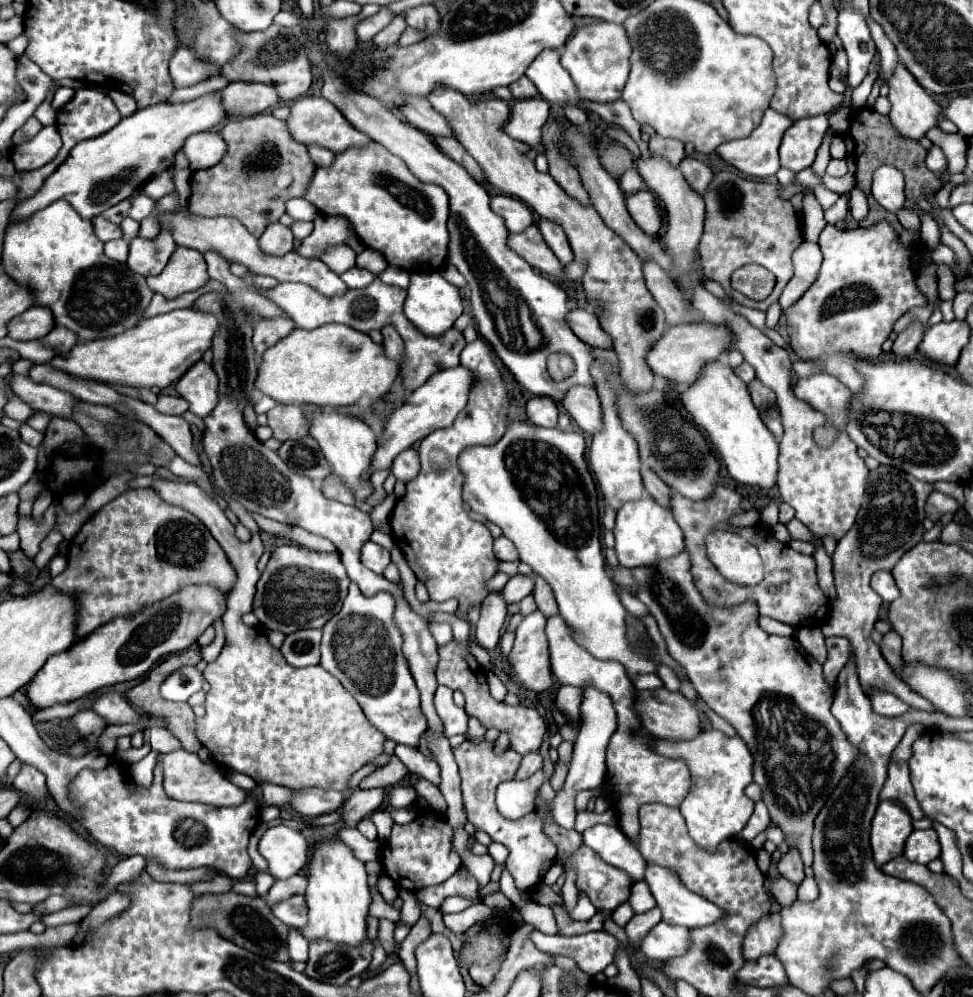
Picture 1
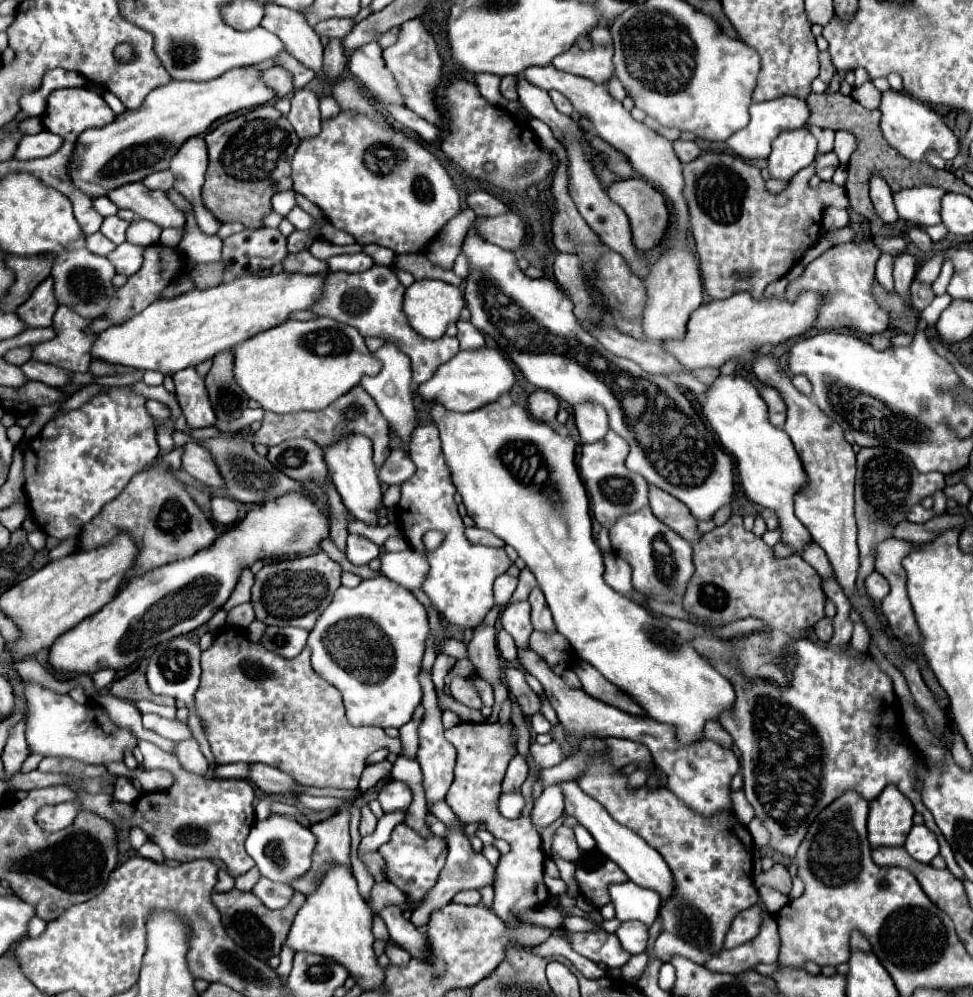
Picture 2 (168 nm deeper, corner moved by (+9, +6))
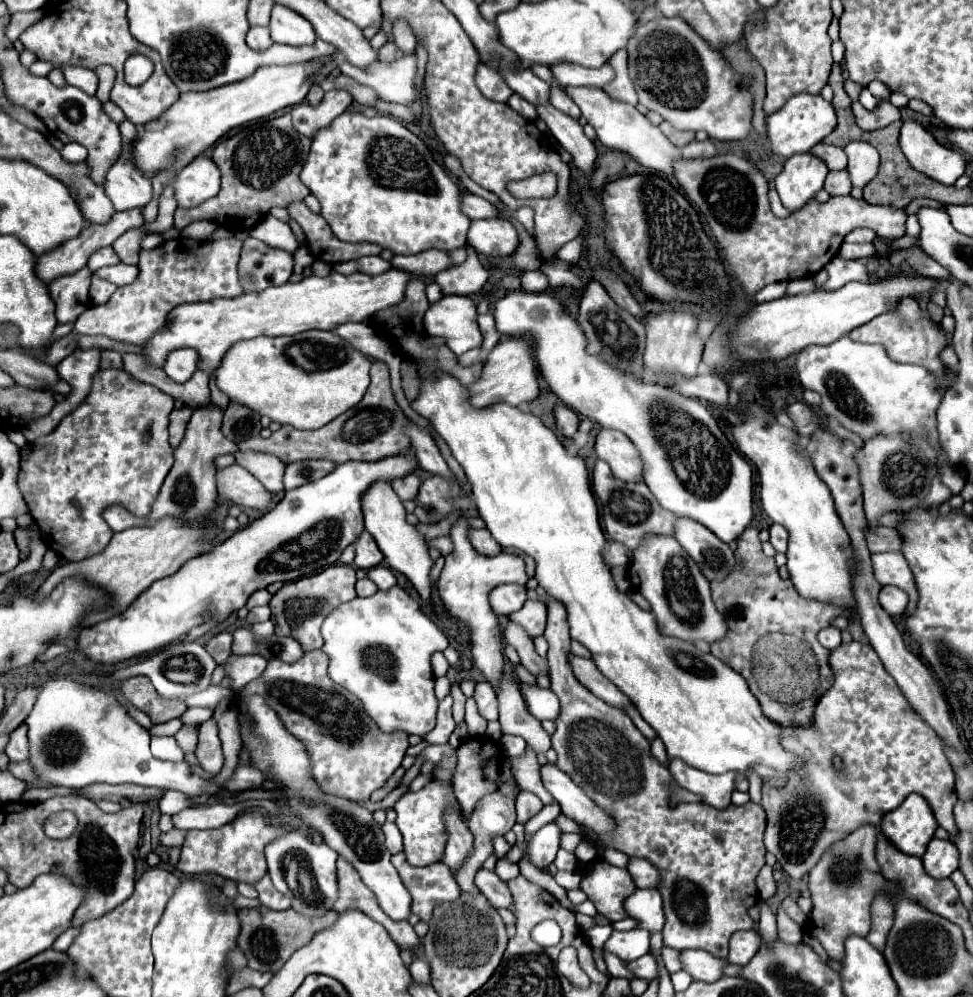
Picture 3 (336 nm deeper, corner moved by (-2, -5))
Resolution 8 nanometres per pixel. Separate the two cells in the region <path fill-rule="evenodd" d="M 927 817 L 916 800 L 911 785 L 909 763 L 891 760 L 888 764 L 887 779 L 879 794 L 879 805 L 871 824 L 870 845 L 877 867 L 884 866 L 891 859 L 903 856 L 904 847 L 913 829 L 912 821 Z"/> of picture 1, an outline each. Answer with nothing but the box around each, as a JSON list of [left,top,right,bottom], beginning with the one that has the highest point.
[[879,760,927,820],[870,800,913,867]]

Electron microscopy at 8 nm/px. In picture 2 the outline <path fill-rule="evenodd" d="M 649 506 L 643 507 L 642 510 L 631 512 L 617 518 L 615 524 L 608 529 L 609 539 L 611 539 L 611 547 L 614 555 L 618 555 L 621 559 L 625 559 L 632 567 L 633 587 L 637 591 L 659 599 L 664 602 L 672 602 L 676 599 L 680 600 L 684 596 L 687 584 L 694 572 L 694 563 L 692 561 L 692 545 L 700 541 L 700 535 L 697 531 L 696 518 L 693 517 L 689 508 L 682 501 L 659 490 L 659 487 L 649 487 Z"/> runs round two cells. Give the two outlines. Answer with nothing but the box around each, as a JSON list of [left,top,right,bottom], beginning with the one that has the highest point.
[[648,486,700,546],[608,506,694,602]]

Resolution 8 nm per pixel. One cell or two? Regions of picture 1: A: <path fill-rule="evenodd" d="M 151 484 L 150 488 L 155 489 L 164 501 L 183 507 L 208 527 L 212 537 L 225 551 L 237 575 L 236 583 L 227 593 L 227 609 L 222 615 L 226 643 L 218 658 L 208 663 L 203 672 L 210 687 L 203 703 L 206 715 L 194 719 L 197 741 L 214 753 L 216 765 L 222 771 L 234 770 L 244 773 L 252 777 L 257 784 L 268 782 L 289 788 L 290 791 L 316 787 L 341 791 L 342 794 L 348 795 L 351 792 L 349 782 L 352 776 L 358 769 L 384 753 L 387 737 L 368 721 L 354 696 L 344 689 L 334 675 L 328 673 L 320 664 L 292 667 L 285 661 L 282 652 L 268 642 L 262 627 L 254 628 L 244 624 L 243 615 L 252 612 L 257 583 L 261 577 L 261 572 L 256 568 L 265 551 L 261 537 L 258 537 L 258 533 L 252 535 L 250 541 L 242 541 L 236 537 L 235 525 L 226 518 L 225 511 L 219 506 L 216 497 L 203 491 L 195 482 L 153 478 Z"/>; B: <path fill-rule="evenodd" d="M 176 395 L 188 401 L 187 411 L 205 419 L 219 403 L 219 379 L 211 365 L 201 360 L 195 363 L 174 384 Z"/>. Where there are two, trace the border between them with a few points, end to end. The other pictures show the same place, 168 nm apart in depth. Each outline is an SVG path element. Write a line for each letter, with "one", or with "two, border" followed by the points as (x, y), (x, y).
A: one
B: one

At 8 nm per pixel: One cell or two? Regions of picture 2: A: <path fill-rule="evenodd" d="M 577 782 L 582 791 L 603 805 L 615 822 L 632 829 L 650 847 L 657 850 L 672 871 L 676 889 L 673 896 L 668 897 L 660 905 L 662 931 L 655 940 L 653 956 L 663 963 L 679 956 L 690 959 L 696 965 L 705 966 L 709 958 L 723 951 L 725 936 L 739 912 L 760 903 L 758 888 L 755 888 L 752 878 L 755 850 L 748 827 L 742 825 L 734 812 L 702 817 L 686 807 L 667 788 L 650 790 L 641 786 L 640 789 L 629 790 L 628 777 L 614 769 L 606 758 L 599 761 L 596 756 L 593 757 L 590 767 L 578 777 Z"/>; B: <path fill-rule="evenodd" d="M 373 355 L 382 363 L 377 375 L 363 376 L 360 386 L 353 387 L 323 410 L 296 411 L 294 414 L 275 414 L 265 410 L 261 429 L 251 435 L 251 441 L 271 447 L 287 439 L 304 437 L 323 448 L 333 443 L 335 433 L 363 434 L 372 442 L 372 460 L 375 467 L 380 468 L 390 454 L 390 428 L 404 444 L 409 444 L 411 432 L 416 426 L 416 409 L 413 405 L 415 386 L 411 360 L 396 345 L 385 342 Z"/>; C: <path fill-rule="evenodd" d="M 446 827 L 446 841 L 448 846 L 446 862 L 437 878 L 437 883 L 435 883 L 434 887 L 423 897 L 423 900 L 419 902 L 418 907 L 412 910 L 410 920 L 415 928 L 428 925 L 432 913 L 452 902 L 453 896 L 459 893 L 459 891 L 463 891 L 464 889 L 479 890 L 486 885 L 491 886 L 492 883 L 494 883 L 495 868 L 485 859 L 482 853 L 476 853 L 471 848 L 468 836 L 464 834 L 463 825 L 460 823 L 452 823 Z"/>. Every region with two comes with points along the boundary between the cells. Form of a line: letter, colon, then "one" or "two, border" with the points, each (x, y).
A: one
B: two, border (359, 386), (374, 400), (378, 411), (390, 427)
C: one

